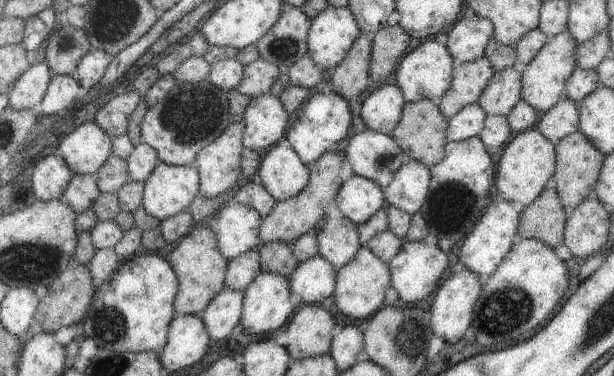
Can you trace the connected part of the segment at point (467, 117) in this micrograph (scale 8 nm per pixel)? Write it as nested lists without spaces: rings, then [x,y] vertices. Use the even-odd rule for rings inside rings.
[[[475,102],[459,109],[450,119],[446,119],[445,138],[447,141],[460,141],[479,134],[482,122],[487,115]]]

